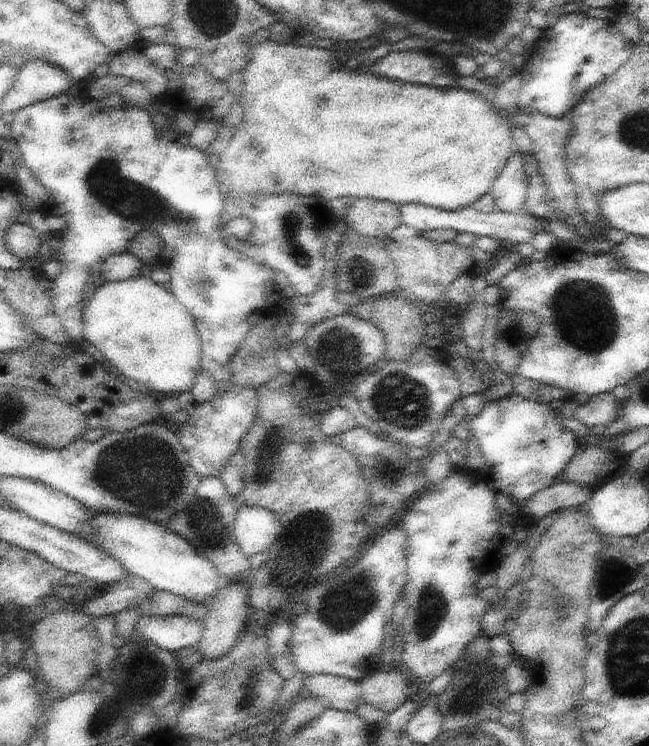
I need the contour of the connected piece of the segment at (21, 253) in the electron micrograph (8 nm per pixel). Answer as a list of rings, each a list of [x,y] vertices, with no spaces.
[[[16,223],[8,228],[4,242],[8,250],[25,261],[28,258],[36,258],[39,253],[42,233],[38,232],[30,224]]]

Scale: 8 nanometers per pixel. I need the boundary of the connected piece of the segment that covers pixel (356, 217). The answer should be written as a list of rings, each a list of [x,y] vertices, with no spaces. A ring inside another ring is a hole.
[[[370,197],[351,200],[344,219],[356,232],[380,239],[403,223],[399,204]]]

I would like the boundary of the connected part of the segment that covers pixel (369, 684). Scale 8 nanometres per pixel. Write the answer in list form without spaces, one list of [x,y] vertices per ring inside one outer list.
[[[397,668],[388,672],[380,670],[364,677],[360,682],[362,698],[386,714],[392,714],[408,698],[408,676]]]

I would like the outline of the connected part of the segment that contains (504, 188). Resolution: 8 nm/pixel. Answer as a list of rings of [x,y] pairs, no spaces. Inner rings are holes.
[[[515,149],[502,169],[500,176],[492,186],[491,195],[494,197],[496,209],[505,213],[518,213],[524,209],[530,187],[528,176],[526,176],[525,153]]]

